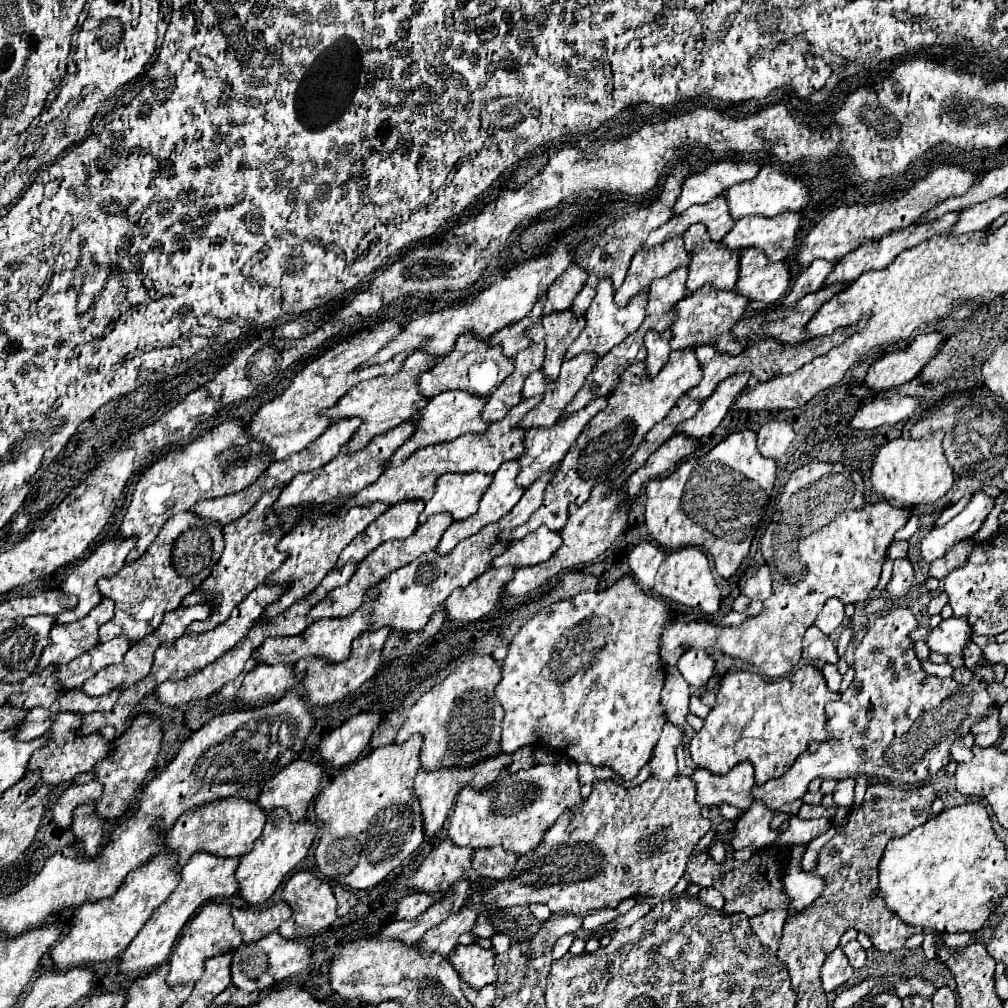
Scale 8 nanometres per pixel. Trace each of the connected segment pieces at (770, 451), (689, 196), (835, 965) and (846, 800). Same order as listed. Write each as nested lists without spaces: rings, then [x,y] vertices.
[[[769,421],[767,425],[761,427],[759,431],[759,451],[769,457],[769,459],[779,459],[787,447],[791,445],[791,441],[795,439],[795,431],[789,423],[785,421]]]
[[[721,161],[721,163],[707,167],[699,175],[691,175],[683,183],[681,195],[679,195],[677,205],[675,205],[677,207],[675,213],[683,213],[691,205],[707,203],[707,201],[715,199],[725,189],[755,177],[759,173],[759,169],[761,169],[761,165],[755,161],[747,161],[747,163],[743,163],[743,161],[741,163]]]
[[[835,949],[835,951],[827,957],[827,961],[825,961],[823,969],[821,969],[823,989],[825,989],[827,993],[835,991],[839,985],[843,985],[845,981],[851,979],[853,971],[855,971],[855,969],[849,965],[847,957],[843,955],[843,951],[841,951],[841,949]]]
[[[855,779],[840,780],[834,790],[833,800],[839,806],[851,807],[854,801]]]

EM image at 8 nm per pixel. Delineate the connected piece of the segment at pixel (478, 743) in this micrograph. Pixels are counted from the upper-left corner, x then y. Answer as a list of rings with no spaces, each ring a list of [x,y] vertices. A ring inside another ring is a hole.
[[[493,655],[473,657],[459,665],[445,681],[427,691],[407,713],[395,743],[403,743],[413,733],[421,733],[425,743],[421,751],[421,765],[425,769],[465,767],[485,761],[499,751],[503,707],[495,697],[495,685],[501,679],[501,665]]]

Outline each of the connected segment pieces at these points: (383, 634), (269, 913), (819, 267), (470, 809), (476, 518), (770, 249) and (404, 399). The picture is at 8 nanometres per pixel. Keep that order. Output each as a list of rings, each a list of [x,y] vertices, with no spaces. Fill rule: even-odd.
[[[369,629],[369,633],[361,633],[361,637],[357,637],[353,641],[349,659],[339,661],[337,665],[325,665],[325,661],[317,661],[315,657],[305,659],[305,671],[303,671],[303,675],[305,675],[303,677],[305,699],[309,703],[315,703],[315,705],[329,705],[329,703],[341,701],[347,693],[361,687],[381,667],[381,649],[383,649],[389,635],[391,635],[389,629],[381,629],[381,631],[371,631]]]
[[[277,901],[267,907],[232,907],[231,915],[234,927],[241,931],[243,943],[249,944],[279,929],[279,925],[291,917],[291,909],[285,901]]]
[[[813,261],[807,269],[803,269],[801,275],[797,275],[797,279],[793,281],[787,295],[781,299],[781,309],[793,307],[801,297],[817,291],[823,285],[825,277],[833,271],[833,265],[837,265],[837,261]]]
[[[557,761],[565,763],[565,771],[557,769],[555,765],[535,765],[531,769],[519,769],[517,773],[507,773],[499,777],[487,789],[473,789],[465,787],[455,803],[455,811],[449,823],[449,839],[459,847],[503,847],[505,851],[523,855],[529,849],[537,847],[545,835],[545,831],[555,823],[555,819],[565,813],[577,813],[581,809],[581,795],[579,795],[579,779],[577,779],[577,763],[575,761]]]
[[[507,461],[499,467],[499,471],[493,475],[493,483],[491,487],[485,491],[483,499],[481,499],[481,507],[479,511],[469,517],[469,521],[457,521],[449,527],[451,533],[443,535],[443,541],[437,547],[437,553],[449,553],[449,549],[453,549],[463,537],[479,533],[485,525],[489,523],[497,523],[505,513],[509,513],[517,501],[521,499],[521,495],[525,493],[517,483],[515,477],[519,473],[519,465],[517,461]]]
[[[785,211],[777,217],[745,217],[721,241],[725,247],[757,247],[763,249],[769,261],[785,259],[795,247],[795,235],[801,227],[801,211]]]
[[[413,353],[411,357],[407,357],[403,369],[393,375],[393,377],[375,377],[369,381],[361,381],[359,385],[355,385],[335,407],[329,409],[329,417],[331,419],[345,419],[345,417],[359,417],[361,429],[357,431],[357,435],[349,441],[347,449],[341,451],[343,453],[353,453],[355,449],[361,449],[361,445],[367,445],[375,435],[381,435],[397,425],[401,425],[403,421],[407,421],[413,413],[417,413],[417,409],[423,409],[429,403],[429,397],[425,397],[419,389],[417,389],[417,377],[425,371],[429,371],[435,365],[437,357],[429,357],[429,353]]]

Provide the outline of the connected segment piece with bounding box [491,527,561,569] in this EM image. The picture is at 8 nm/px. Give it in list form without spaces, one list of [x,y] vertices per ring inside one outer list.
[[[539,527],[537,531],[529,533],[525,539],[511,543],[511,547],[493,559],[491,567],[529,567],[547,561],[557,549],[561,547],[561,533],[553,533],[551,529]]]

